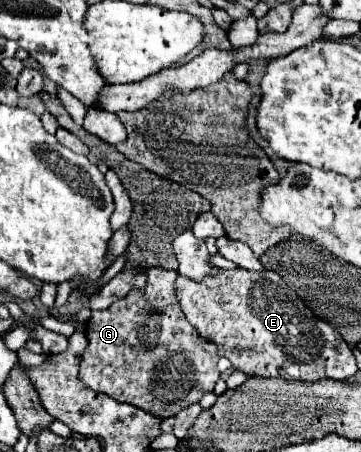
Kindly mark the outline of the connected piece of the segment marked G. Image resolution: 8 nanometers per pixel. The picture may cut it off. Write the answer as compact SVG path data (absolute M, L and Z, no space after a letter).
M150 267L144 273L146 273L144 289L132 289L126 297L122 297L122 301L116 301L108 309L92 311L92 317L86 323L88 347L82 355L80 379L94 391L108 393L118 401L136 405L140 409L148 409L150 413L166 419L182 411L184 407L200 401L204 393L214 389L216 381L220 379L220 373L216 369L220 355L218 345L202 339L182 313L174 289L178 271Z

